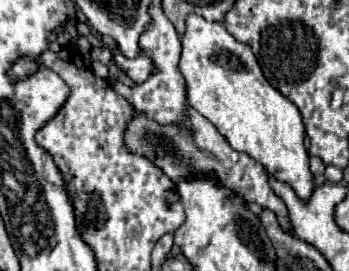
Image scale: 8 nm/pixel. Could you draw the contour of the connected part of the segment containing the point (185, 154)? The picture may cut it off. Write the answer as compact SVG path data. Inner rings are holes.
M188 108L188 120L184 126L192 126L192 132L188 132L186 128L172 128L172 126L156 124L152 120L144 120L144 116L140 116L140 112L138 112L136 118L126 128L126 144L132 152L148 156L158 168L164 170L164 174L172 182L180 180L180 176L190 176L190 172L204 172L208 176L216 176L220 180L220 184L224 184L232 192L240 194L246 202L258 202L260 206L272 210L280 222L280 228L284 232L292 234L288 210L286 210L284 202L270 188L266 168L252 156L234 150L228 144L228 140L214 128L214 124L210 124L194 108Z

